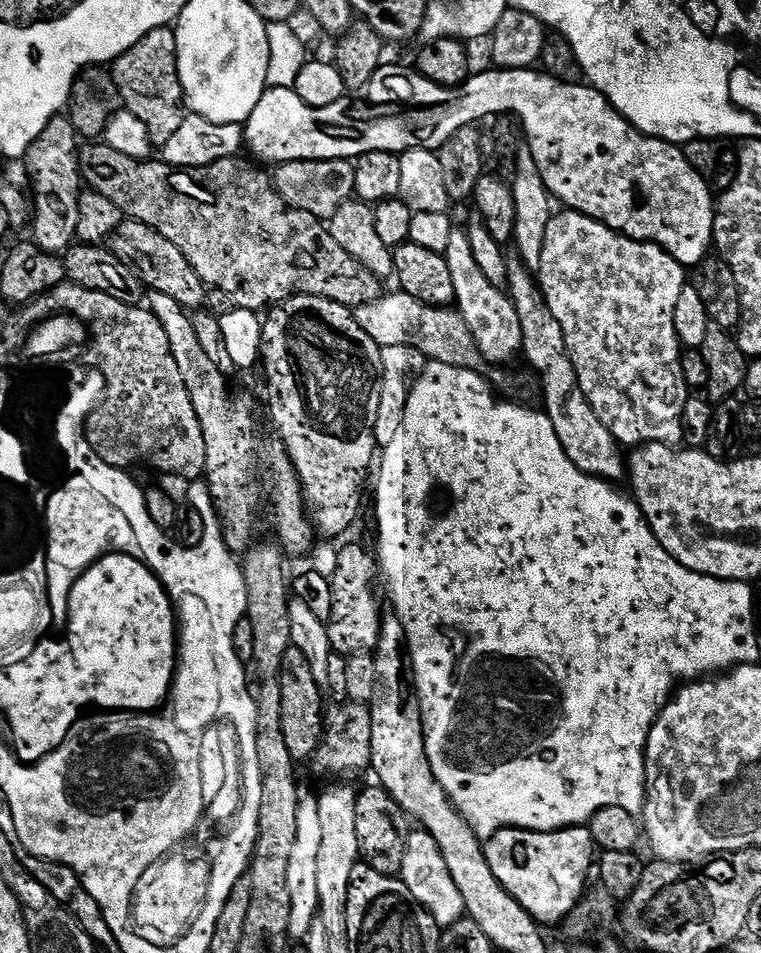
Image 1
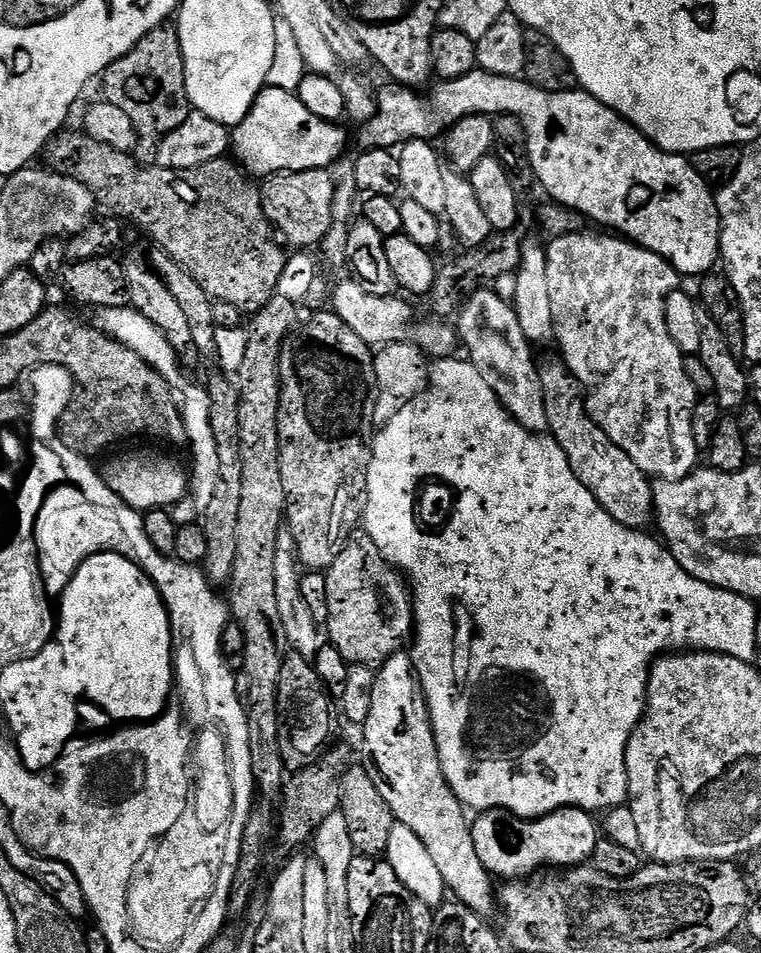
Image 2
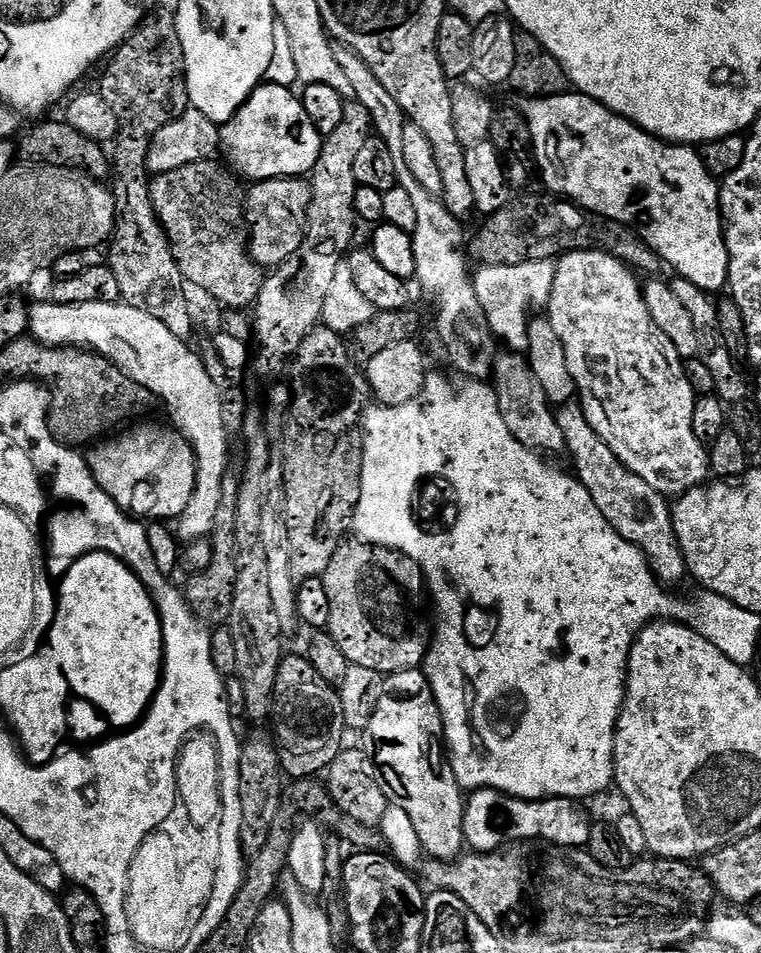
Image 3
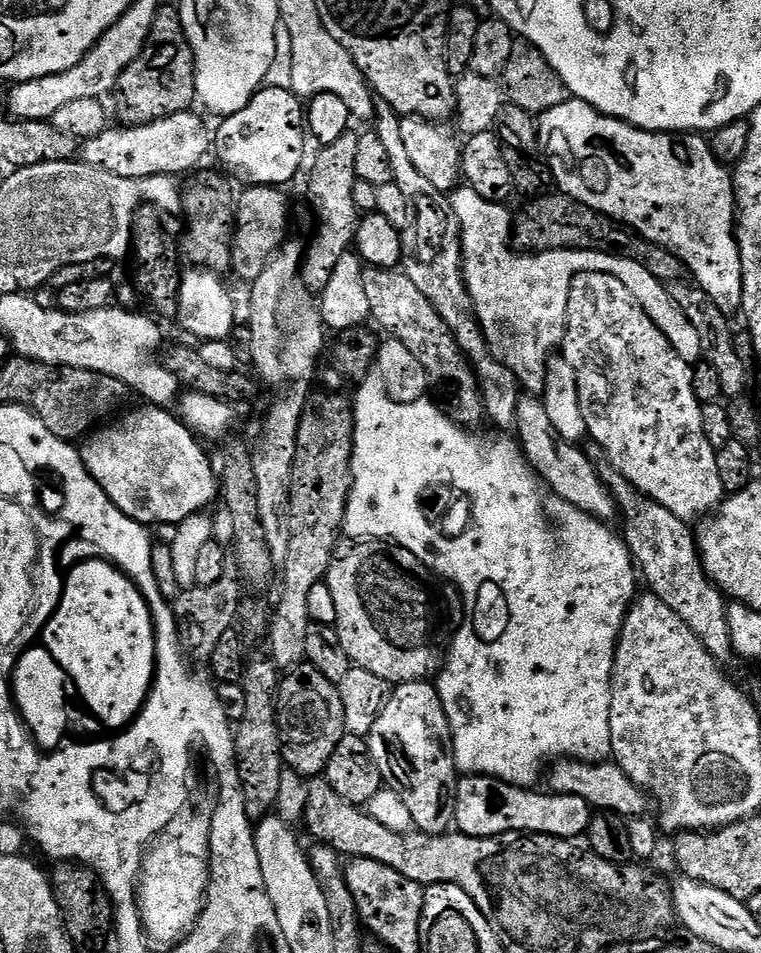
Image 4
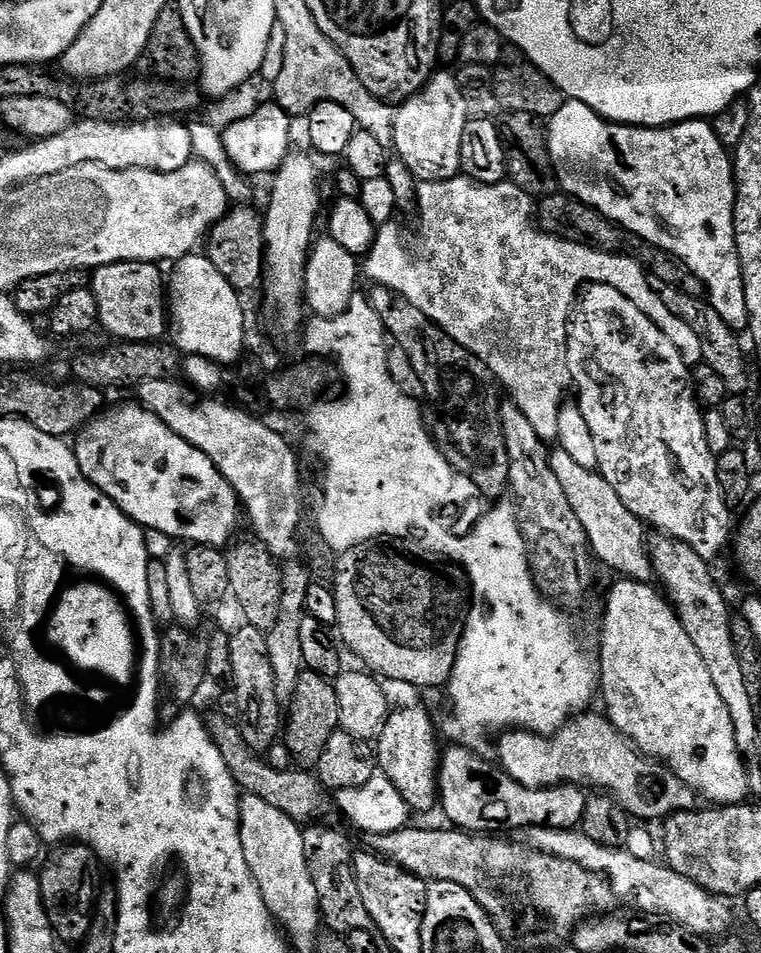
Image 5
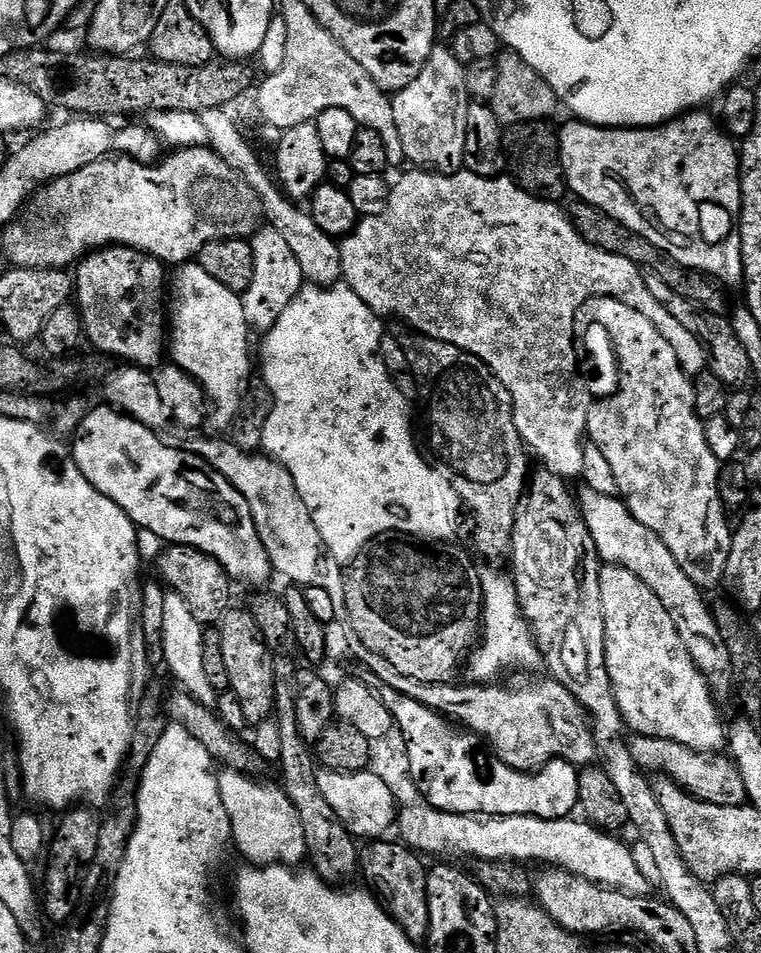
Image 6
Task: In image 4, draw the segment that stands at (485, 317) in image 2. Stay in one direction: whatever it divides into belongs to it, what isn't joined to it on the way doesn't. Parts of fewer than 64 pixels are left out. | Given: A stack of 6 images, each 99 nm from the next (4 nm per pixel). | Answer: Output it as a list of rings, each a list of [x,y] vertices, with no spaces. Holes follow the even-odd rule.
[[[532,394],[521,395],[516,407],[515,433],[518,443],[527,457],[529,464],[536,470],[536,475],[553,492],[557,499],[573,504],[578,510],[590,514],[595,520],[605,522],[615,521],[618,516],[616,499],[604,484],[597,465],[592,465],[592,460],[573,441],[562,438],[558,430],[554,430],[554,422],[550,422],[546,414],[543,399]]]

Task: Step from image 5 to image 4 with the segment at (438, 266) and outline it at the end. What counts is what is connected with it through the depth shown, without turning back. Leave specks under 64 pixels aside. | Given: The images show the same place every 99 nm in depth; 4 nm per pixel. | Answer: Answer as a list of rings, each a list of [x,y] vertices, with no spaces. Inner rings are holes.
[[[460,186],[451,193],[450,203],[452,213],[456,215],[456,221],[460,224],[460,249],[462,250],[462,258],[464,259],[464,284],[468,288],[468,297],[472,300],[472,311],[476,313],[476,320],[480,324],[480,329],[484,332],[484,340],[488,343],[488,349],[491,350],[492,356],[498,362],[502,362],[502,366],[506,366],[516,379],[520,382],[520,387],[525,393],[540,394],[544,391],[544,379],[546,378],[546,366],[548,359],[563,345],[564,335],[568,329],[568,306],[569,292],[572,280],[578,274],[583,272],[597,272],[598,274],[610,274],[614,278],[618,278],[626,286],[626,290],[630,290],[630,294],[634,294],[634,298],[638,302],[638,306],[642,306],[644,313],[652,319],[654,326],[658,326],[658,330],[662,330],[662,334],[666,334],[666,338],[674,346],[674,350],[678,354],[678,358],[682,358],[687,364],[695,365],[702,357],[702,341],[698,339],[698,330],[694,330],[694,322],[690,322],[690,318],[686,318],[686,314],[679,308],[674,300],[670,298],[668,289],[661,280],[654,278],[654,274],[650,274],[650,270],[646,270],[646,266],[642,266],[633,260],[626,258],[618,258],[610,254],[602,254],[601,252],[575,252],[569,248],[561,248],[558,252],[537,252],[535,254],[518,254],[516,249],[512,247],[510,241],[512,238],[512,222],[514,219],[513,209],[508,209],[509,205],[504,202],[495,200],[487,200],[478,194],[474,194],[474,190],[467,186]]]

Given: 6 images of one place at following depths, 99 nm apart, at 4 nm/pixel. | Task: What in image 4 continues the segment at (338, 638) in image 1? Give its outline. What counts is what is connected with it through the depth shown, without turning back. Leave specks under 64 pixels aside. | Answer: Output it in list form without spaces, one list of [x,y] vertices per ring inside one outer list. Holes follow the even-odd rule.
[[[364,538],[359,542],[341,543],[332,556],[332,564],[328,568],[326,582],[330,586],[330,594],[334,598],[334,610],[336,611],[334,627],[336,633],[338,638],[342,638],[342,647],[346,649],[346,654],[352,659],[355,667],[370,670],[370,674],[378,674],[378,678],[382,678],[389,686],[405,684],[406,682],[418,682],[419,680],[431,681],[443,668],[444,662],[448,658],[448,650],[452,646],[452,638],[456,635],[456,631],[459,630],[461,624],[464,623],[464,597],[460,595],[455,584],[451,582],[441,583],[432,569],[427,568],[410,550],[406,550],[400,544],[371,538]]]

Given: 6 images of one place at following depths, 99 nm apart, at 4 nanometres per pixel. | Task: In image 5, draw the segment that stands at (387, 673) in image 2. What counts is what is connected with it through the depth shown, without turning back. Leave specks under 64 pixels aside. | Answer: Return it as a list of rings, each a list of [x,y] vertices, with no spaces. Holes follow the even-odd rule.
[[[400,708],[389,711],[388,721],[374,751],[378,768],[383,775],[394,782],[396,789],[404,796],[409,809],[424,812],[438,804],[438,773],[442,759],[442,748],[436,745],[436,728],[432,716],[424,708]]]

